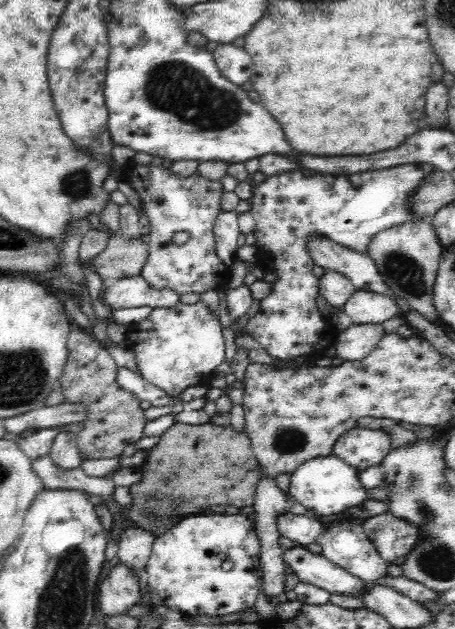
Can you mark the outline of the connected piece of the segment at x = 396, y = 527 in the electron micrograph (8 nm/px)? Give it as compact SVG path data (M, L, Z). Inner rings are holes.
M388 511L364 520L361 525L380 557L388 563L400 565L420 540L420 529L396 519Z

